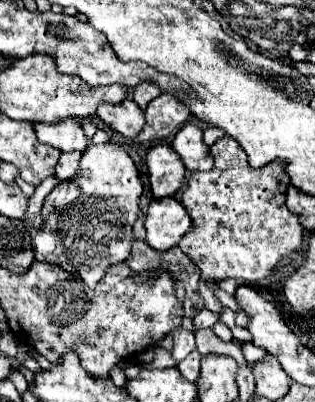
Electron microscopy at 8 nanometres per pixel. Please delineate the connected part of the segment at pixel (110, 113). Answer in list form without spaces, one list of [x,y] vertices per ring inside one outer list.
[[[126,99],[122,105],[100,105],[100,111],[96,115],[108,127],[112,127],[128,139],[136,139],[146,125],[144,111],[132,99]]]

